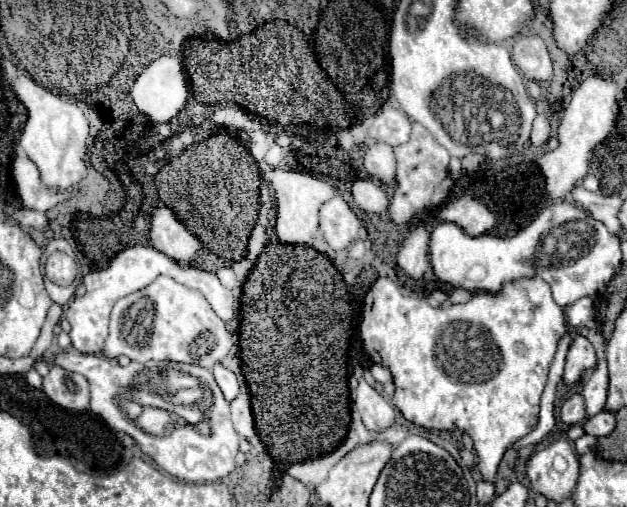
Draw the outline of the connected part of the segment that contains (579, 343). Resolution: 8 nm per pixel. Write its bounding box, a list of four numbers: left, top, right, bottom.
[563,336,597,384]

